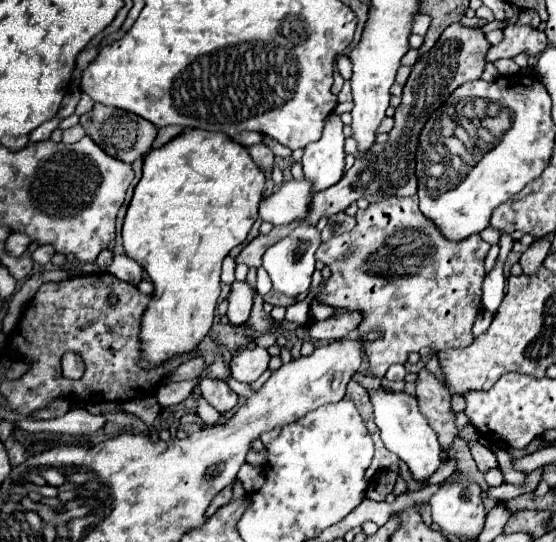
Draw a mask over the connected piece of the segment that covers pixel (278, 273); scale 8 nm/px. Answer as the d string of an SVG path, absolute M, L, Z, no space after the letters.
M300 224L296 226L286 238L282 238L278 244L274 244L272 248L266 250L264 254L264 270L270 274L274 290L286 294L286 296L300 296L304 292L308 292L310 282L312 282L312 274L314 274L314 252L320 246L320 232L316 230L316 226L310 224Z

